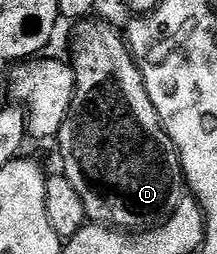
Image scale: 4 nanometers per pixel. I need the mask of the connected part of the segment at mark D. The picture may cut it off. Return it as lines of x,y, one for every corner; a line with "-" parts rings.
96,18
77,22
72,35
70,66
76,74
76,92
58,136
60,155
64,158
62,174
77,191
91,222
129,233
143,233
165,223
186,197
184,170
180,154
164,132
158,109
154,109
154,101
146,93
144,74
132,56
127,38
118,28

